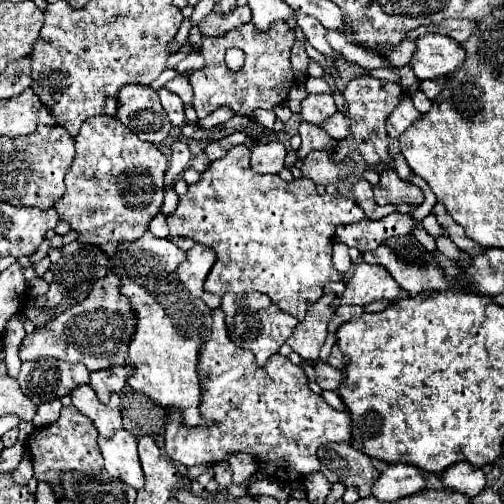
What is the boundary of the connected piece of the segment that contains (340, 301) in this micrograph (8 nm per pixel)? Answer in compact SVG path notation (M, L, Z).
M359 263L347 277L347 289L341 297L335 299L335 307L339 305L369 305L377 299L395 301L399 295L399 285L381 265Z

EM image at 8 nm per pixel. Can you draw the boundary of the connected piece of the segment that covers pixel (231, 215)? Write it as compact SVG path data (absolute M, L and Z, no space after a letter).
M235 145L221 159L211 163L197 183L189 185L187 195L179 195L177 211L167 217L167 225L171 235L191 237L195 243L205 243L215 249L217 261L205 281L205 291L217 295L225 295L229 291L259 291L269 295L279 309L301 321L309 305L321 297L323 285L343 279L331 263L335 227L357 223L361 219L365 219L365 213L353 199L343 195L333 197L327 193L319 195L311 179L295 179L287 183L279 179L279 175L255 173L249 165L249 149L245 145Z

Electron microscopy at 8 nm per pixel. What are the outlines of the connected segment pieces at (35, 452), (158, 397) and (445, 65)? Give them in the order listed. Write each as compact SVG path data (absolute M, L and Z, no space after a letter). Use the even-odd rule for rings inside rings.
M73 405L63 407L55 423L37 429L29 437L29 451L31 451L31 461L35 469L35 479L49 483L53 491L63 497L63 489L59 483L61 471L81 471L81 473L103 471L103 459L99 453L97 437L99 437L97 429L85 415L81 415Z
M145 231L139 239L125 241L121 243L121 247L117 247L117 253L109 261L109 271L119 275L121 295L129 297L137 319L137 327L127 349L127 361L131 361L133 367L133 375L127 379L127 383L133 391L145 393L163 407L175 405L181 411L185 425L205 425L209 421L205 421L199 413L201 383L197 375L197 357L201 343L211 333L211 309L201 299L189 295L189 291L181 287L181 283L177 283L177 267L181 261L185 261L185 255L187 253L181 251L173 241L159 239L151 231Z
M427 33L415 41L415 51L409 65L413 67L415 77L419 81L425 81L459 69L463 61L465 51L455 39L437 33Z

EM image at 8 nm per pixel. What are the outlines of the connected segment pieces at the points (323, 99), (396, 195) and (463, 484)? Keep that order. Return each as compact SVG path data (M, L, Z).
M309 95L303 103L301 109L301 117L303 121L321 127L323 121L327 121L337 109L333 103L333 95Z
M385 167L385 171L379 171L381 179L377 185L373 185L375 203L377 205L421 205L423 203L423 191L407 181L401 181L397 173L391 167Z
M457 463L453 467L447 467L441 475L439 475L441 483L445 489L453 489L457 493L475 497L485 489L485 475L481 469L471 467L471 463Z

